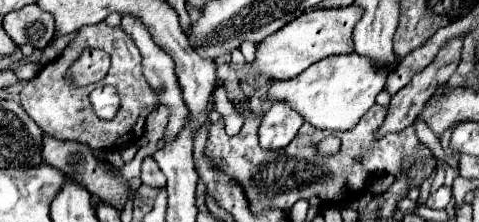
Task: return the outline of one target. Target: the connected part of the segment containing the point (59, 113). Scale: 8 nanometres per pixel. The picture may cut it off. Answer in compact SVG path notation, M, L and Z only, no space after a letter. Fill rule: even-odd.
M97 22L77 30L77 36L67 44L59 60L49 62L29 82L23 84L21 106L45 134L57 136L59 140L83 142L93 150L113 150L139 142L139 138L145 134L147 116L159 108L159 96L155 94L155 90L149 88L141 72L141 52L137 52L137 44L133 44L133 38L125 34L121 26L111 28L105 22ZM85 48L105 50L111 56L111 68L109 74L99 84L75 88L65 82L65 72L81 56ZM107 84L115 86L121 98L121 106L113 120L97 118L89 104L89 94L95 90L95 86L107 86Z

